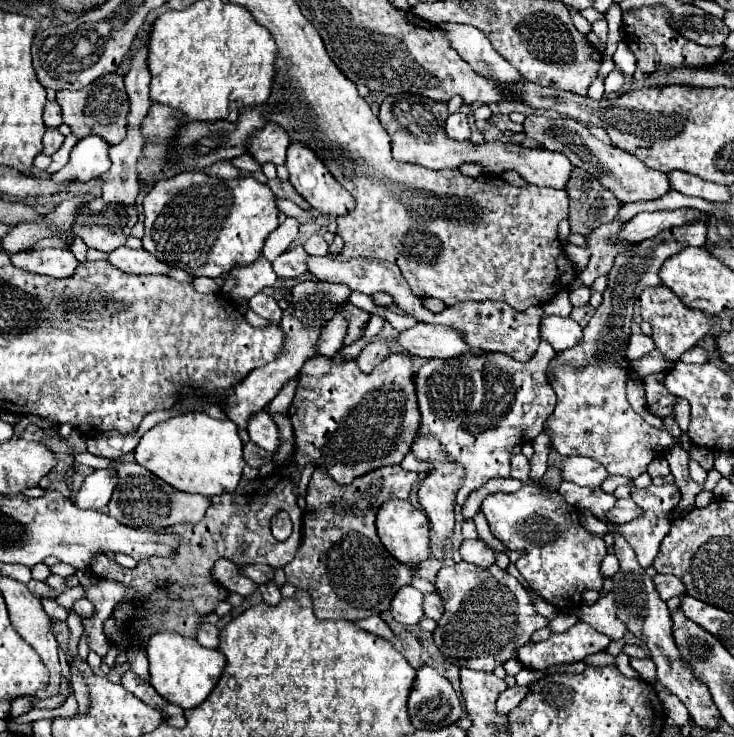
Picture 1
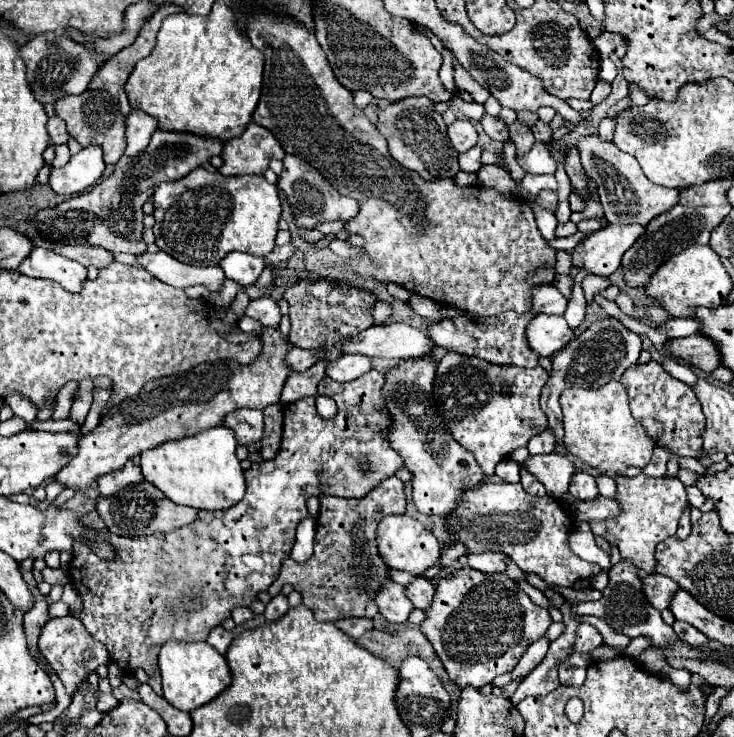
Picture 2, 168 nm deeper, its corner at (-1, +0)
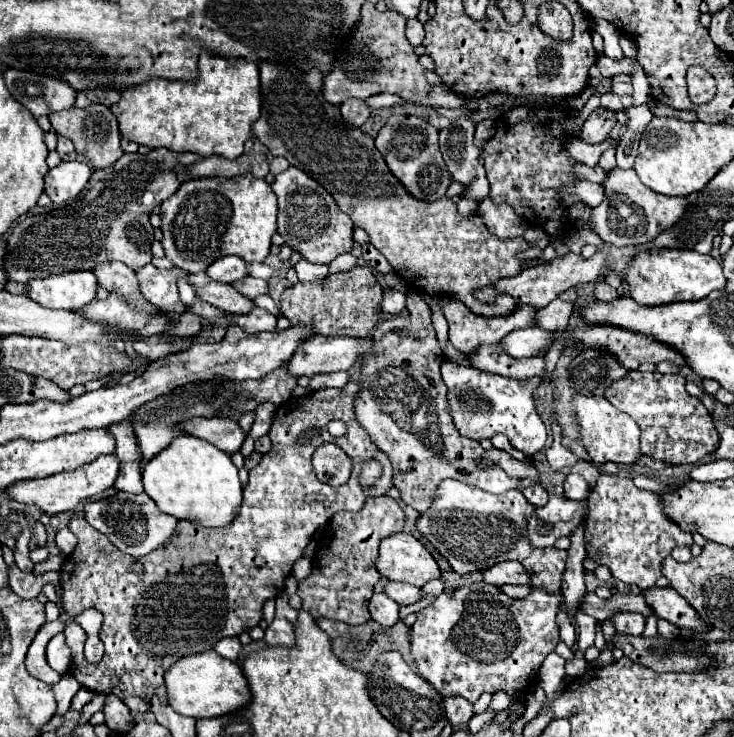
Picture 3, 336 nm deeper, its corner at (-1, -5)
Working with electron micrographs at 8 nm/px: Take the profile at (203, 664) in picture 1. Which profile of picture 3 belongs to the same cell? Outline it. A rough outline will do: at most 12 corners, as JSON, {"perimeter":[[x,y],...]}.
{"perimeter":[[213,649],[165,673],[169,705],[217,717],[249,703],[237,663]]}

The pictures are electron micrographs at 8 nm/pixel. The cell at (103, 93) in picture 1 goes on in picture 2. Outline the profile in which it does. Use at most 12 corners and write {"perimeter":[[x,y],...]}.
{"perimeter":[[105,90],[55,102],[81,146],[103,160],[123,156],[125,118]]}

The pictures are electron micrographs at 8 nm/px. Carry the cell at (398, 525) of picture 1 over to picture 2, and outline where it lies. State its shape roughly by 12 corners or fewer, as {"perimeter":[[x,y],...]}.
{"perimeter":[[387,516],[377,544],[389,568],[423,576],[441,556],[415,518]]}

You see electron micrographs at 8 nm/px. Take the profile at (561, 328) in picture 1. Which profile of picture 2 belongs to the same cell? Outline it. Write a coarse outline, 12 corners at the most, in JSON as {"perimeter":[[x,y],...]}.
{"perimeter":[[539,314],[527,324],[527,344],[551,356],[573,338],[563,316]]}

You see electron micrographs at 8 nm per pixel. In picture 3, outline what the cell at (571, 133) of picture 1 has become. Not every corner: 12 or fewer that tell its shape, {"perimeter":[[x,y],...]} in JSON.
{"perimeter":[[613,167],[589,225],[615,247],[641,245],[679,221],[685,197],[651,191]]}

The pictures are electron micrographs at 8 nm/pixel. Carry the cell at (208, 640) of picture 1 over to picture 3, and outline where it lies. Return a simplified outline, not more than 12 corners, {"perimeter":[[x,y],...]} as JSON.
{"perimeter":[[223,637],[215,651],[225,659],[237,661],[241,643],[237,637]]}

